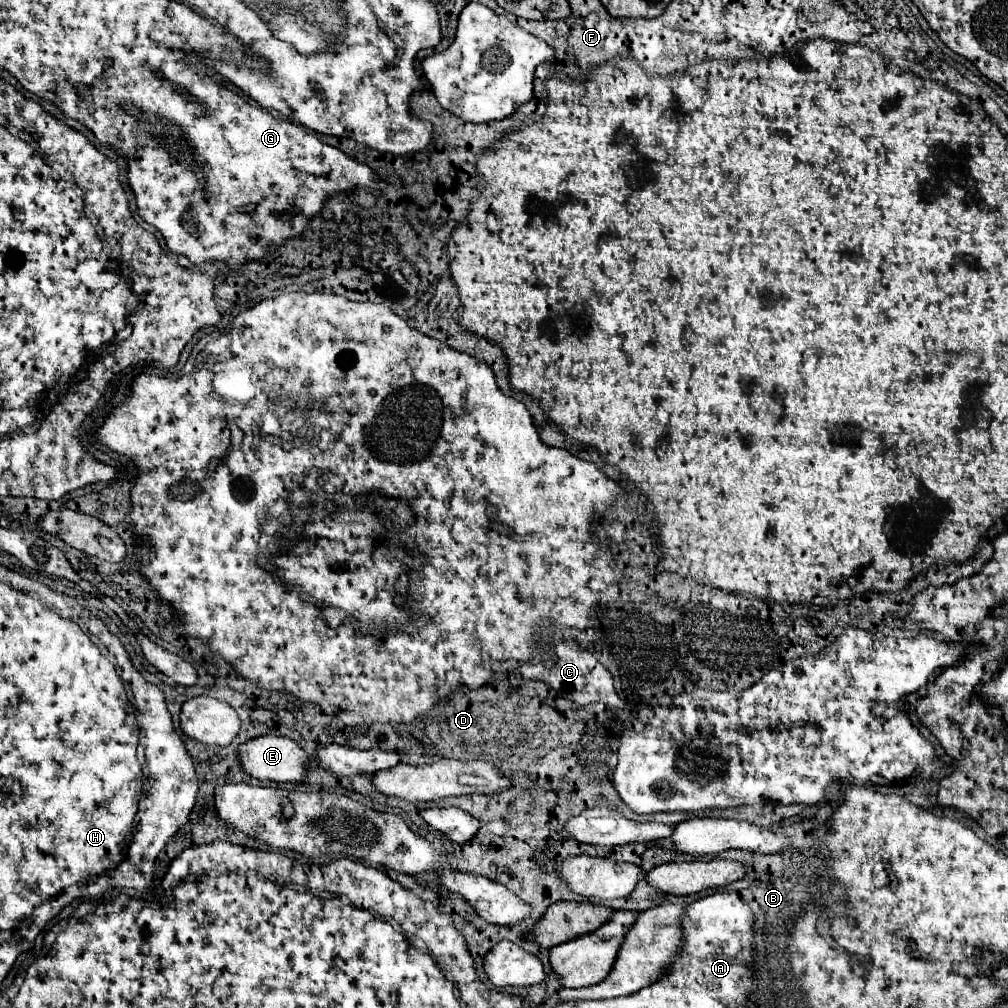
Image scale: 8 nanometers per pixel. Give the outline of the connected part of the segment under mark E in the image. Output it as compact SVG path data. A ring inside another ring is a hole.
M265 734L255 740L249 740L239 748L239 760L251 776L259 780L273 780L273 782L303 782L307 780L307 752L291 738L279 734Z

